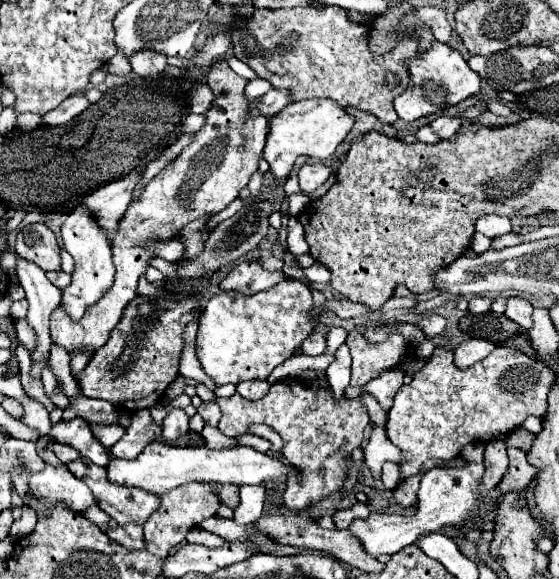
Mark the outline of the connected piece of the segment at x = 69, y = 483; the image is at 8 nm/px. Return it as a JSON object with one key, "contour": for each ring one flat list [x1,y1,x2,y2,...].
{"contour":[[46,465,44,471,32,473,28,479,28,489,36,499,44,503,46,509,44,515,48,515,56,503,64,503,68,505,68,509,80,515,84,515,86,509,96,505,96,499,88,489,88,485,72,477,66,465,60,467]]}

